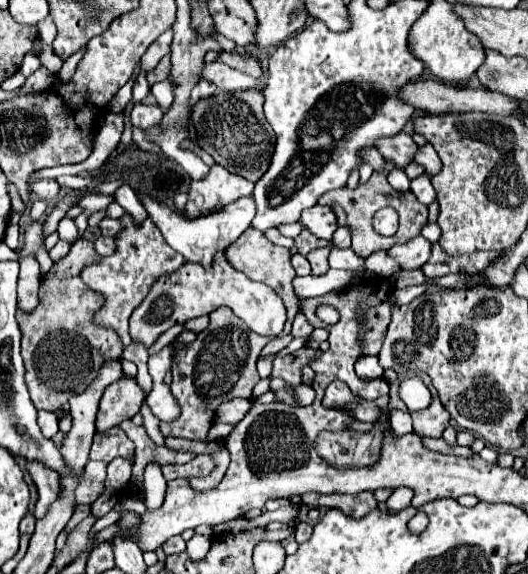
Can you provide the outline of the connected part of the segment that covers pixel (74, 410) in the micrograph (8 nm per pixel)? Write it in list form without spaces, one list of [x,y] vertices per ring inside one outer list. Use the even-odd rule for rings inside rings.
[[[110,361],[110,363],[102,365],[96,381],[92,381],[92,385],[84,393],[70,397],[72,429],[66,433],[60,451],[66,459],[66,463],[76,471],[82,471],[86,461],[88,461],[92,437],[96,433],[94,421],[96,421],[98,401],[100,401],[104,389],[112,381],[118,381],[120,377],[122,377],[120,361]]]

